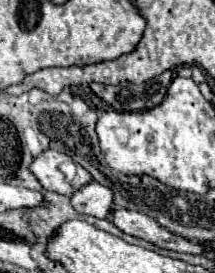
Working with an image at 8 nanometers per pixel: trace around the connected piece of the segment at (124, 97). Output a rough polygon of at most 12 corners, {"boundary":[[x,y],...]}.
{"boundary":[[172,70],[136,86],[92,82],[92,92],[118,112],[158,106],[172,82]]}

